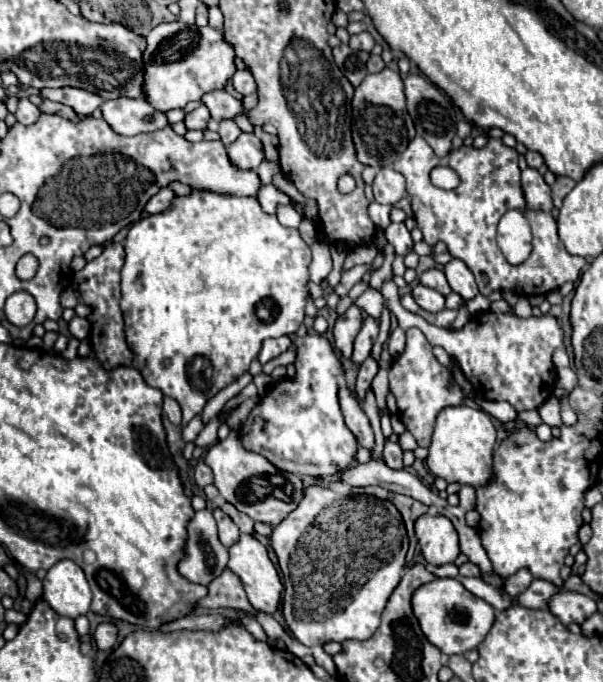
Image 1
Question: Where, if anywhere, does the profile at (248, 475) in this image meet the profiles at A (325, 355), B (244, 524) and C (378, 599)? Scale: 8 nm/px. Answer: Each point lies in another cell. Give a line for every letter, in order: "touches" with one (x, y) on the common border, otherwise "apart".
A: touches (256, 452)
B: touches (239, 510)
C: touches (286, 517)

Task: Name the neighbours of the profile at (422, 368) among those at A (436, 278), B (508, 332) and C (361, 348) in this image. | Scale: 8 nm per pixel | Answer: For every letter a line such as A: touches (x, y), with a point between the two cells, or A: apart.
A: apart
B: touches (422, 332)
C: apart

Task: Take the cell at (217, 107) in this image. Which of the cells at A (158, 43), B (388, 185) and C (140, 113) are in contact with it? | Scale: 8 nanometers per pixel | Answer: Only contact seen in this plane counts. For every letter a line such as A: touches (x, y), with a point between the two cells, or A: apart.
A: touches (210, 91)
B: apart
C: apart

